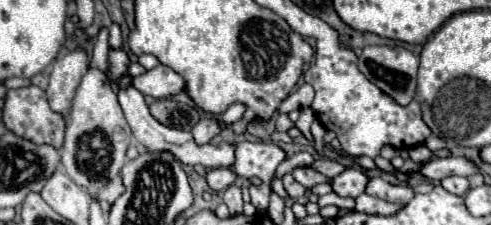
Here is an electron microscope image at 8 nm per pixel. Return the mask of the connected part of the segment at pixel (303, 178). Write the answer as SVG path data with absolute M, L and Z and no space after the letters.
M295 168L291 174L293 174L293 178L295 178L301 186L305 186L305 188L313 188L315 184L329 184L327 176L315 172L315 170L311 170L311 168Z

